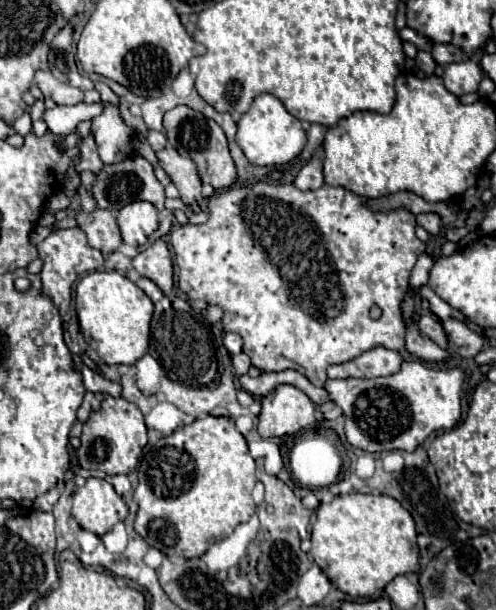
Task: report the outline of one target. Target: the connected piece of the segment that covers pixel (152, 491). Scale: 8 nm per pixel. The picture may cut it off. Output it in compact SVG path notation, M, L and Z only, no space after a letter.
M215 416L199 418L199 420L195 420L195 422L191 422L191 424L183 426L183 428L179 428L179 430L173 432L171 436L161 438L161 440L145 454L145 458L141 460L141 466L139 466L139 486L137 486L135 496L133 496L133 500L135 500L137 506L139 506L139 512L137 512L137 518L135 518L135 532L137 532L151 548L157 548L159 552L163 552L163 554L167 554L167 556L173 556L173 554L181 556L181 554L183 554L183 558L201 558L201 556L205 554L205 550L213 544L213 540L217 542L217 540L227 538L227 536L235 530L235 526L239 526L239 524L243 524L243 522L247 522L247 520L251 518L251 514L255 512L255 504L253 504L253 498L251 498L251 490L253 490L255 482L257 482L257 476L255 476L255 460L251 458L251 454L249 454L249 450L247 450L247 442L245 442L243 434L235 428L235 422L233 422L231 418L223 418L223 416L219 416L219 418L215 418Z

